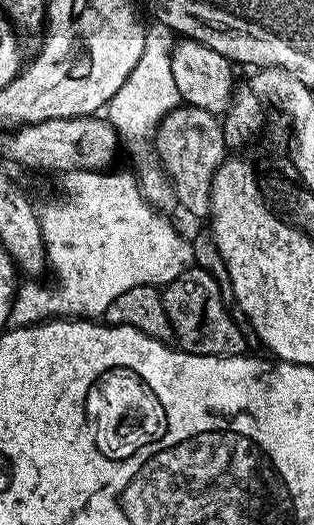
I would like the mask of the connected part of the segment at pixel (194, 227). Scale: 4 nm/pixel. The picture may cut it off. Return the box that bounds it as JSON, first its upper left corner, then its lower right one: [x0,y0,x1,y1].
[105,22,202,239]

